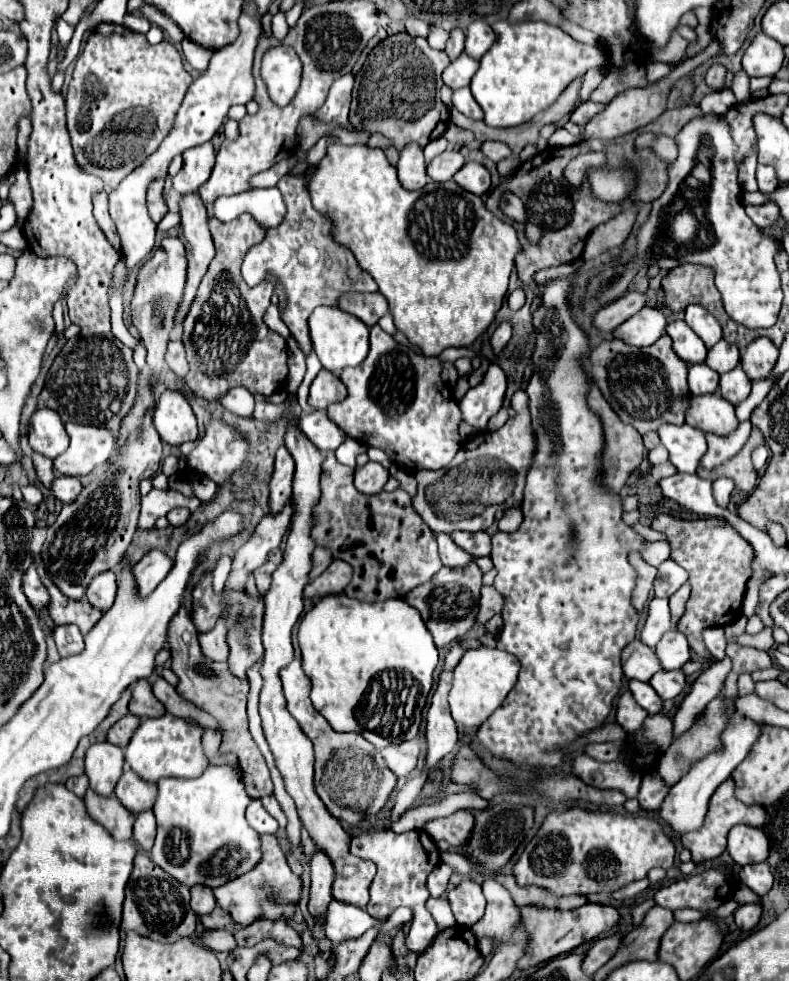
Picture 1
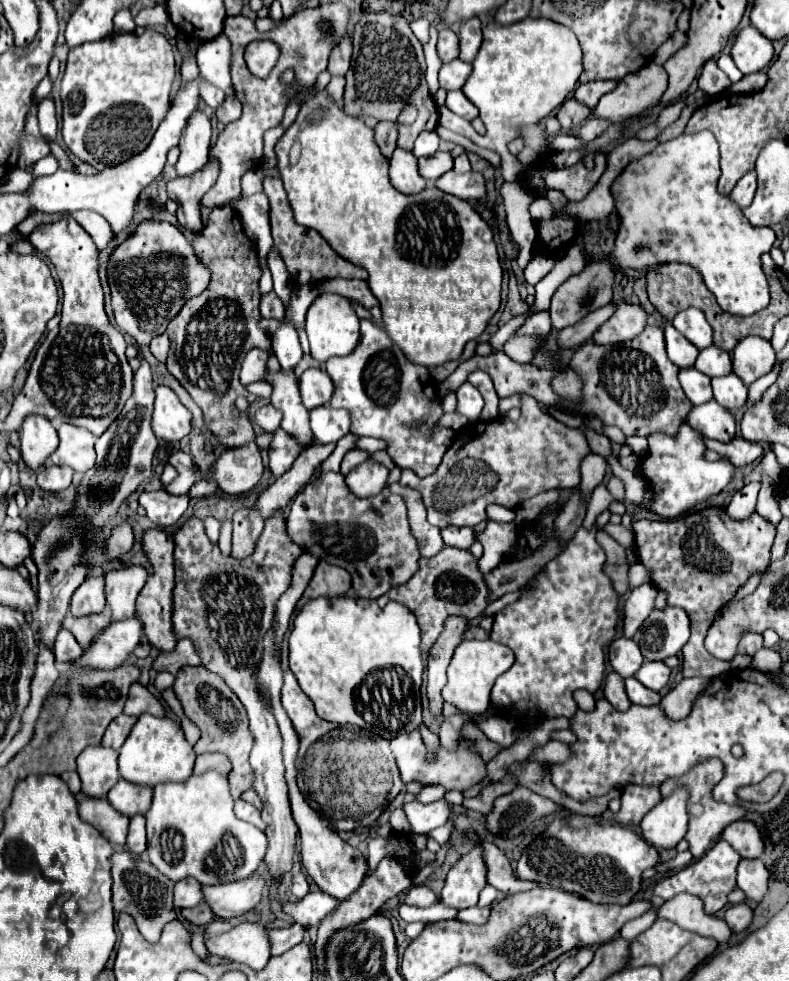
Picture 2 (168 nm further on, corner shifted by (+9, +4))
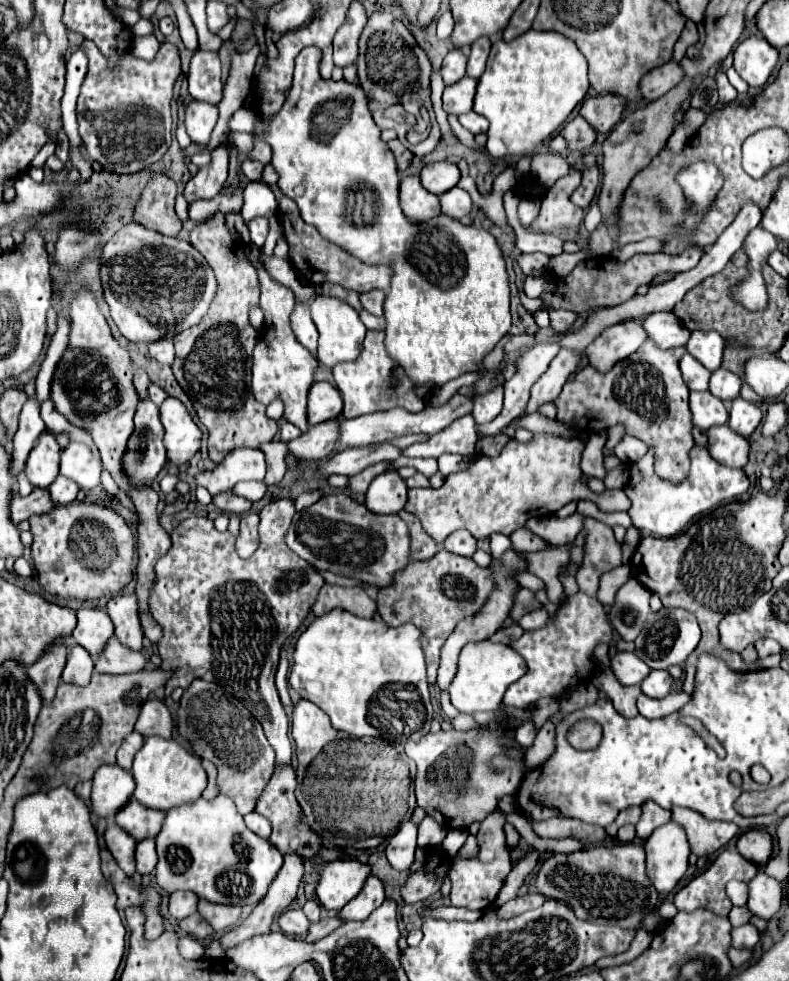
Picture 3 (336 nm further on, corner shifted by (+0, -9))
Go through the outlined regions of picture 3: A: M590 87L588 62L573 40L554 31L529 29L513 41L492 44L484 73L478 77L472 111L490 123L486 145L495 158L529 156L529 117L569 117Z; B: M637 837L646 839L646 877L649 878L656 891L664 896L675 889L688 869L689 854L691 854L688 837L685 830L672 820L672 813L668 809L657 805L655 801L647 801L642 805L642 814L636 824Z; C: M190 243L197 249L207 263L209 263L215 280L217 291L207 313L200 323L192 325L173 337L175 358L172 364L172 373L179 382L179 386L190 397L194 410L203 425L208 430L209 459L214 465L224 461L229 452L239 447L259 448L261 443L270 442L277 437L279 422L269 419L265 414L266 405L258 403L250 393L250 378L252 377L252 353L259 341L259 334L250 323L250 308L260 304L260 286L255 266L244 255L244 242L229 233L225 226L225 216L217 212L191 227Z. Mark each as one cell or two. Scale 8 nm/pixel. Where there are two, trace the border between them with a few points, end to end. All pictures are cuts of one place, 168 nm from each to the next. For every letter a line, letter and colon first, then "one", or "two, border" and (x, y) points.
A: one
B: two, border (672, 820), (662, 824), (645, 838)
C: one

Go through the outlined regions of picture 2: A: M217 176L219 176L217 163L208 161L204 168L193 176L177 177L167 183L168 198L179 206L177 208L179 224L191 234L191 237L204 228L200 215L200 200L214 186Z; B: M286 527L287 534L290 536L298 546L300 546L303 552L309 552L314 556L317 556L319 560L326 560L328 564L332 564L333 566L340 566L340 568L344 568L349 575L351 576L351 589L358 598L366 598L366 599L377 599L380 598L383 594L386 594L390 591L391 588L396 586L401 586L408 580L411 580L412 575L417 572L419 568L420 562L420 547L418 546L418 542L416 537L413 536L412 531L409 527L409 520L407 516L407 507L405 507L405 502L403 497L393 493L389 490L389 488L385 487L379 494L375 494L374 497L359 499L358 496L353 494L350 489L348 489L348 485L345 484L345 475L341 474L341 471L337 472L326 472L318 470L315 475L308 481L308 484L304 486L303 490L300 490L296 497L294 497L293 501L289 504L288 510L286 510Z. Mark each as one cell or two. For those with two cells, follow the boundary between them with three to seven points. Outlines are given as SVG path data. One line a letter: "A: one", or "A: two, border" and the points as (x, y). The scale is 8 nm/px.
A: one
B: one

